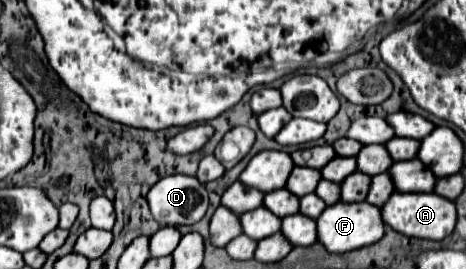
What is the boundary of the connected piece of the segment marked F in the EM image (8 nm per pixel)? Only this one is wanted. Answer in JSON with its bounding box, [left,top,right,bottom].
[316,201,384,253]

